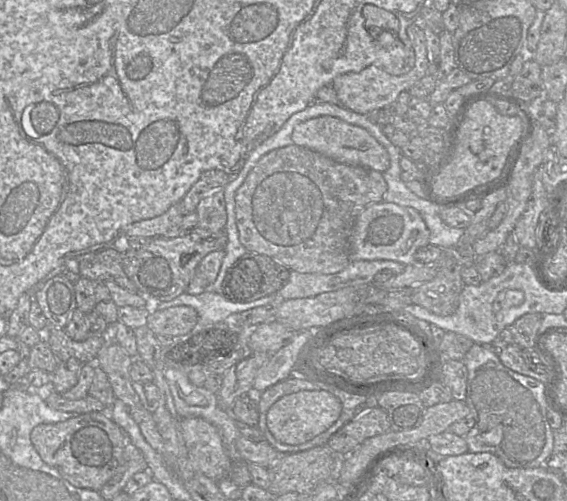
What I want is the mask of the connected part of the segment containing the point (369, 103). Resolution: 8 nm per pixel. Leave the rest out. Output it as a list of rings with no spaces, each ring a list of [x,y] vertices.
[[[417,24],[407,27],[407,35],[414,50],[414,67],[406,74],[391,75],[374,65],[369,65],[360,72],[349,72],[334,78],[334,88],[339,103],[345,108],[366,115],[374,109],[383,108],[394,102],[402,91],[408,91],[416,82],[428,74],[426,41],[423,30]]]

